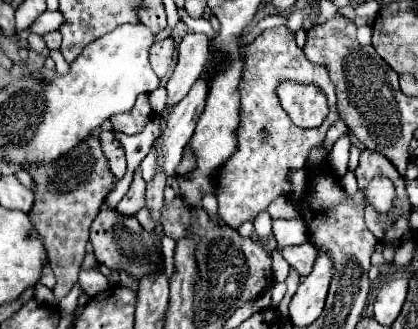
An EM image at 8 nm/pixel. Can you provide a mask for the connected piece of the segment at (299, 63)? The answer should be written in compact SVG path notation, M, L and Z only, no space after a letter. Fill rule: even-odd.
M284 25L262 31L246 47L246 67L240 81L240 127L238 127L238 153L230 157L218 177L218 211L224 225L238 229L244 221L254 221L258 213L268 211L270 203L278 197L292 195L292 185L288 175L292 171L304 169L310 151L322 145L326 131L338 121L336 113L336 93L328 79L328 71L320 65L312 65L300 47L296 47L294 37ZM294 81L302 85L316 85L324 89L328 99L328 117L320 127L302 129L292 123L288 113L282 109L280 99L274 89L280 83Z

